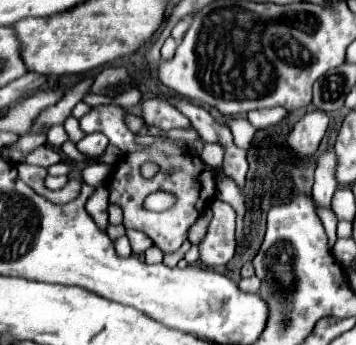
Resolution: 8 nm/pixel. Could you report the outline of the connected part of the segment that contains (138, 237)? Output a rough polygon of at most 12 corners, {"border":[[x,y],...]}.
{"border":[[126,230],[134,254],[142,254],[152,240],[140,230]]}

